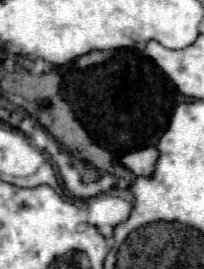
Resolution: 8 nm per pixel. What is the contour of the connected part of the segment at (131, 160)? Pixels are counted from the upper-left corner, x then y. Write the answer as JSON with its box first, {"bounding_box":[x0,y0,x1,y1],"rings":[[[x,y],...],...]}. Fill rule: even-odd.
{"bounding_box":[119,147,157,175],"rings":[[[149,147],[149,149],[139,149],[133,153],[127,153],[119,159],[119,163],[127,169],[131,169],[135,175],[151,175],[155,169],[155,161],[157,161],[157,149]]]}

